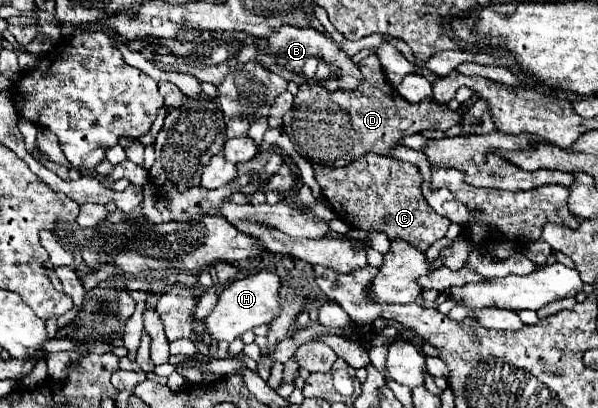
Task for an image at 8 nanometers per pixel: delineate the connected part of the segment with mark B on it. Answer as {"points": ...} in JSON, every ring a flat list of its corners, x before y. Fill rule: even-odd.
{"points":[[283,25,279,29,279,33,273,33,267,39,269,39,269,51,261,53,257,63,267,63,267,67,271,67,271,71,277,71,277,75,283,75,289,81,295,81,299,85,315,81,321,87,329,89,329,91,337,91,337,89,351,89,353,91,363,81,359,65,353,63,353,59,337,43,333,43,327,37,323,37,315,29,309,29,309,27,307,29,299,29,299,27],[317,63,325,63,333,71,317,73]]}

